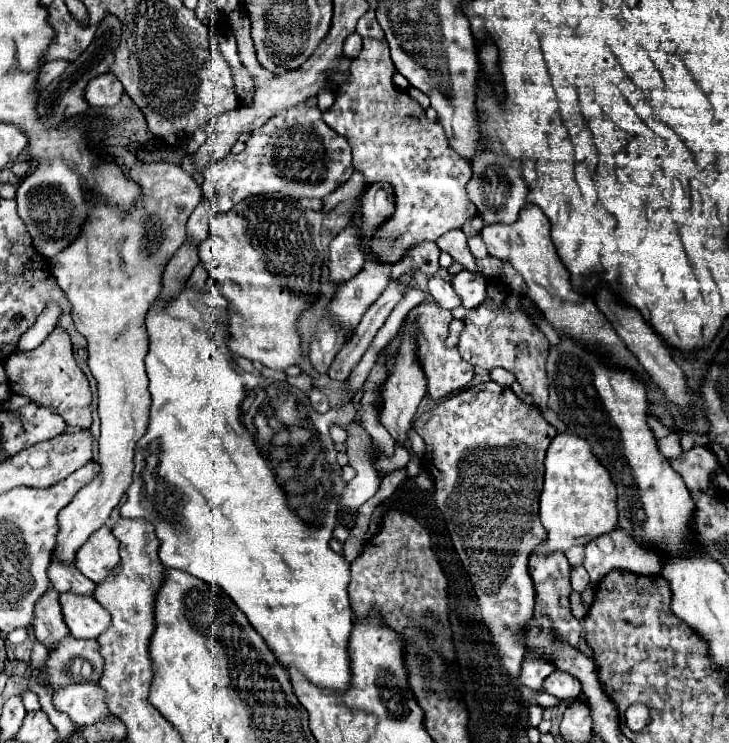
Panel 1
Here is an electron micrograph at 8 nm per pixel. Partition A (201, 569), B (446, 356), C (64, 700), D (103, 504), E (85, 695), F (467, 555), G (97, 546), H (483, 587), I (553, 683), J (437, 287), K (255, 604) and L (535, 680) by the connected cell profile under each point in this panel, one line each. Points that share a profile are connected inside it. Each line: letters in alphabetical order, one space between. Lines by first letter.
A K
B
C E
D
F H
G
I
J
L

